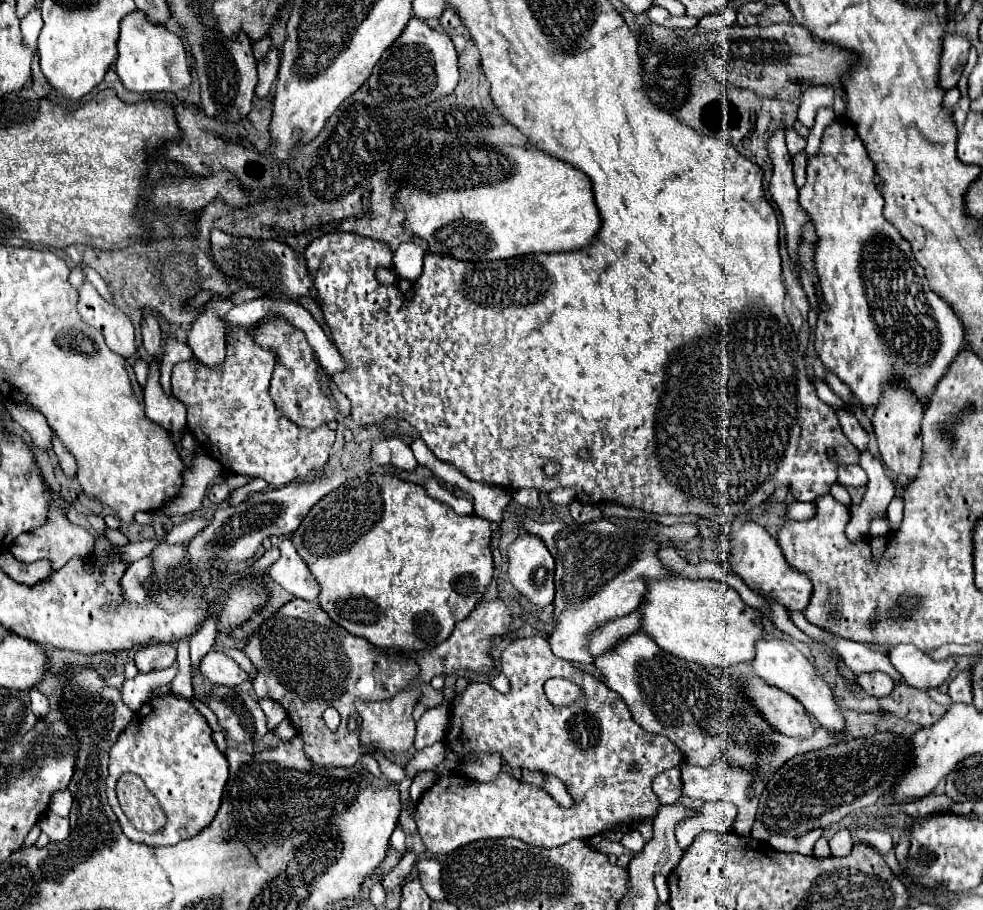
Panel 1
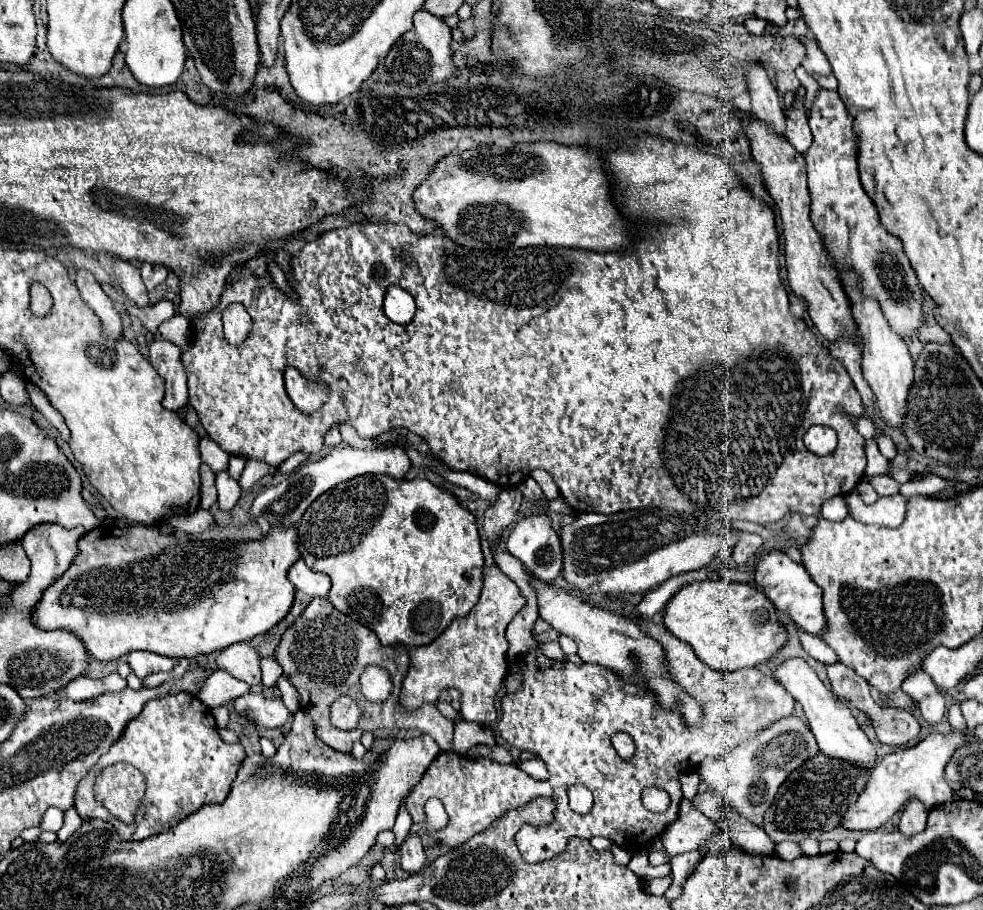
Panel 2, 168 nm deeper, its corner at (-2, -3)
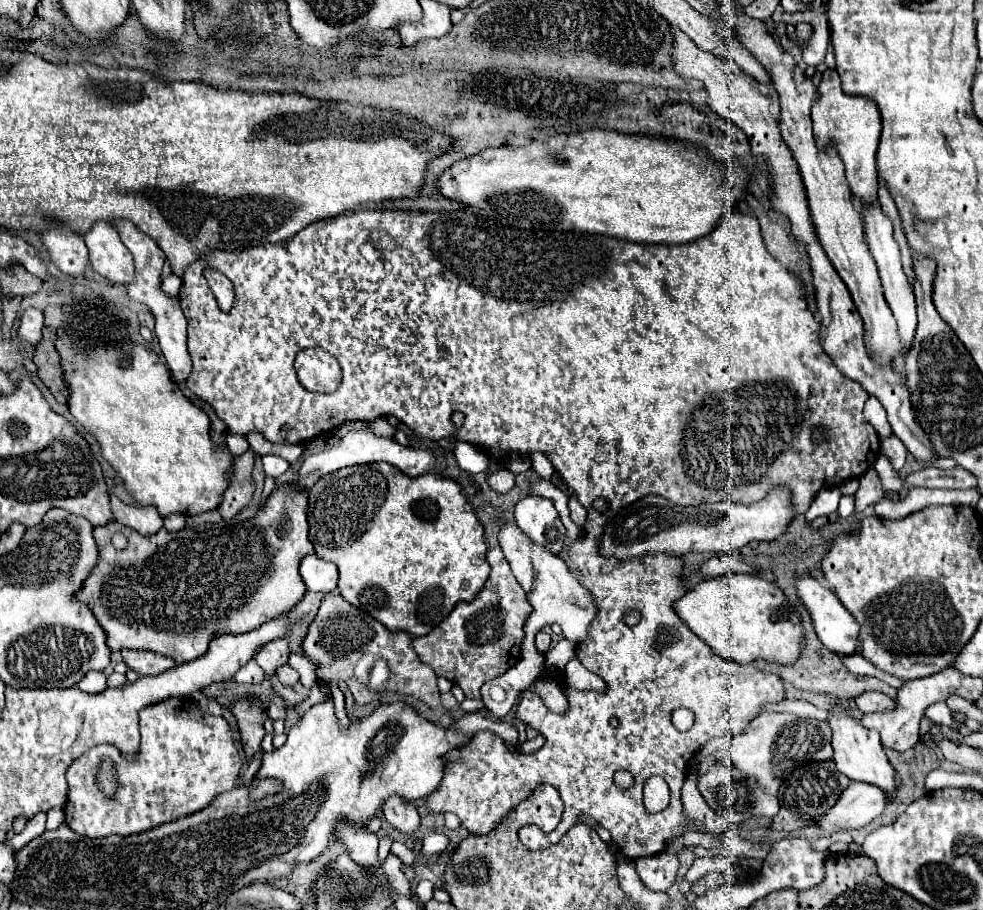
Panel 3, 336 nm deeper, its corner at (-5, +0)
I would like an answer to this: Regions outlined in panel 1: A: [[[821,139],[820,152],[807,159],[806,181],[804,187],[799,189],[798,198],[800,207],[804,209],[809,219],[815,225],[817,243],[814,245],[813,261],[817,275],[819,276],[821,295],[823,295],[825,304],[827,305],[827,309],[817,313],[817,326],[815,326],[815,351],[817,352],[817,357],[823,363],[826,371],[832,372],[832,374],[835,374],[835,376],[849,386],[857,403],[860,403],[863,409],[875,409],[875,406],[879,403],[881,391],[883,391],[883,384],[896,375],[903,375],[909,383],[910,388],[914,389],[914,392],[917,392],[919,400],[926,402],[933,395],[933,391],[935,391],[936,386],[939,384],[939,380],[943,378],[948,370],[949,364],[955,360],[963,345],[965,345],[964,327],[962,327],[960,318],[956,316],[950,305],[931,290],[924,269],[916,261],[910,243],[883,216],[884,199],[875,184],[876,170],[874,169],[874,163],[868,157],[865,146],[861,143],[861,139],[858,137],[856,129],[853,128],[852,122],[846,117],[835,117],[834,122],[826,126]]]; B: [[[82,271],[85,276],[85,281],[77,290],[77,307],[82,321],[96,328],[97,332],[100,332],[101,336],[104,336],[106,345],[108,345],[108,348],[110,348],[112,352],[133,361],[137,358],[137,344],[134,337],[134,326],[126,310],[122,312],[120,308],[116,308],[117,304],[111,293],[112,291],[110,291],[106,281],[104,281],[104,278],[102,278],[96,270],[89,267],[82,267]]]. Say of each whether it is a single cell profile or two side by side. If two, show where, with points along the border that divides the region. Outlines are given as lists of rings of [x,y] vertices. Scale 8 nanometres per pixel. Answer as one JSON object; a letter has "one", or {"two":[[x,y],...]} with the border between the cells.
{"A":"one","B":{"two":[[85,281],[87,280],[108,302],[114,302]]}}

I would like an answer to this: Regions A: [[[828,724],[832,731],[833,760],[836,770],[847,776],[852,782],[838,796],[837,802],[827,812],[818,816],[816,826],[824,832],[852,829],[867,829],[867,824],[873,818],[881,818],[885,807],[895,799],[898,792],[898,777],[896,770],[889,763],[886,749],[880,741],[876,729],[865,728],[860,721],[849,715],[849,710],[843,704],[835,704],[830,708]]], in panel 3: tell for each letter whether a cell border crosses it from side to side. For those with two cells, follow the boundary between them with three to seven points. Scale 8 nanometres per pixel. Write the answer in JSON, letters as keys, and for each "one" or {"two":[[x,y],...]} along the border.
{"A":{"two":[[852,781],[872,783],[890,800]]}}

